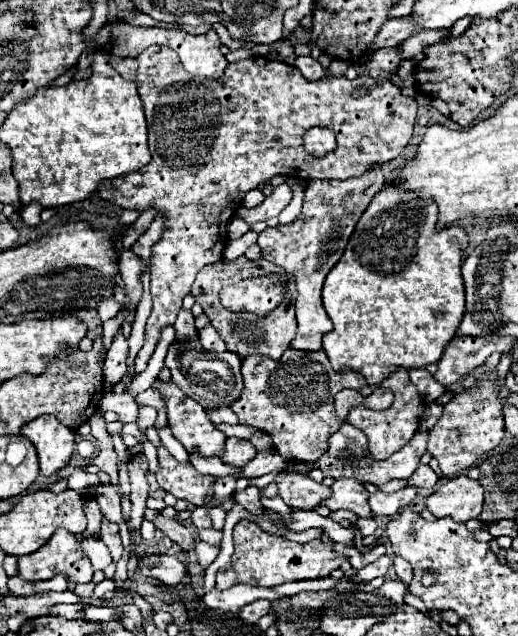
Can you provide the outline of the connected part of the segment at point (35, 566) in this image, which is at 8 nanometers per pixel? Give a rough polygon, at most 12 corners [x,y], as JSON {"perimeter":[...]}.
{"perimeter":[[55,535],[35,555],[19,559],[19,577],[51,579],[83,567],[79,539]]}

